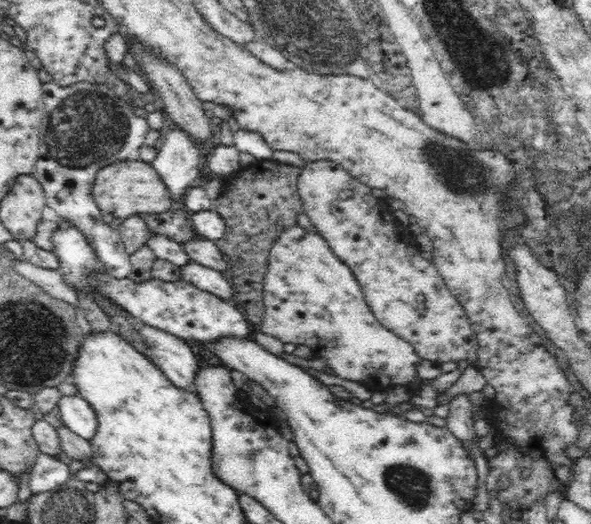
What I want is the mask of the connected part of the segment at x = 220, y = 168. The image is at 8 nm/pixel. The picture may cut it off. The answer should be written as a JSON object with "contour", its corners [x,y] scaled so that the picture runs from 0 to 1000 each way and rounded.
{"contour":[[[372,275],[360,279],[355,288],[345,286],[343,303],[345,326],[359,328],[371,338],[382,338],[406,324],[415,302],[396,277],[376,279]]]}

